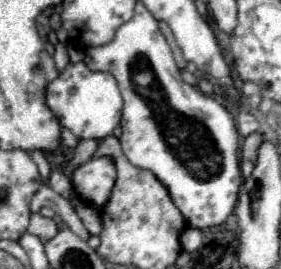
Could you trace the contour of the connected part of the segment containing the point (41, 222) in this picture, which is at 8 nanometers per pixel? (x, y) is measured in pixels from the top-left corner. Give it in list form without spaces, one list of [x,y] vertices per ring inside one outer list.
[[[31,214],[31,222],[29,222],[27,232],[37,236],[45,244],[57,234],[57,224],[51,218],[43,218],[41,214]]]

